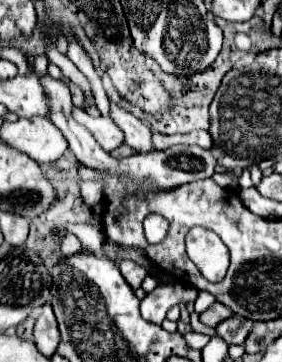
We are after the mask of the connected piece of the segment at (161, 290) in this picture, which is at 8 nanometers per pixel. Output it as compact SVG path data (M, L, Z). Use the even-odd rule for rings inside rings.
M181 283L163 285L145 295L145 299L141 301L141 317L151 323L161 323L169 307L177 303L189 303L195 299L197 291L191 285L181 285Z

